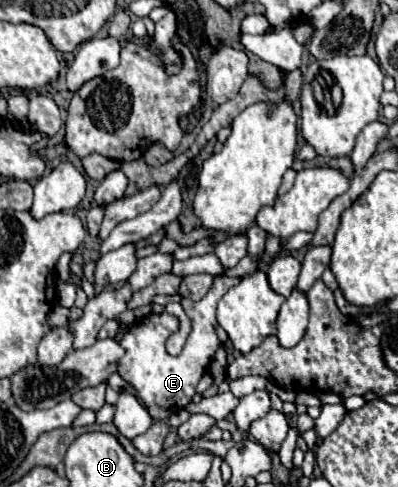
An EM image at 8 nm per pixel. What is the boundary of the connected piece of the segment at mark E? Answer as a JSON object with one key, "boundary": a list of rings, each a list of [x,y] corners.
{"boundary":[[[219,277],[201,301],[197,303],[191,299],[181,301],[185,313],[193,321],[193,331],[189,333],[189,343],[185,343],[183,351],[177,357],[171,357],[165,349],[169,335],[179,329],[179,323],[173,315],[147,315],[135,325],[131,325],[129,331],[123,335],[121,347],[125,349],[125,355],[119,361],[119,375],[137,391],[139,399],[143,401],[143,407],[153,417],[151,427],[143,435],[131,439],[135,449],[141,451],[143,455],[159,455],[163,451],[163,441],[171,431],[171,427],[167,425],[167,417],[185,409],[191,403],[199,379],[205,375],[215,351],[221,347],[221,341],[215,335],[217,303],[225,295],[225,291],[235,287],[237,283],[239,277]]]}

